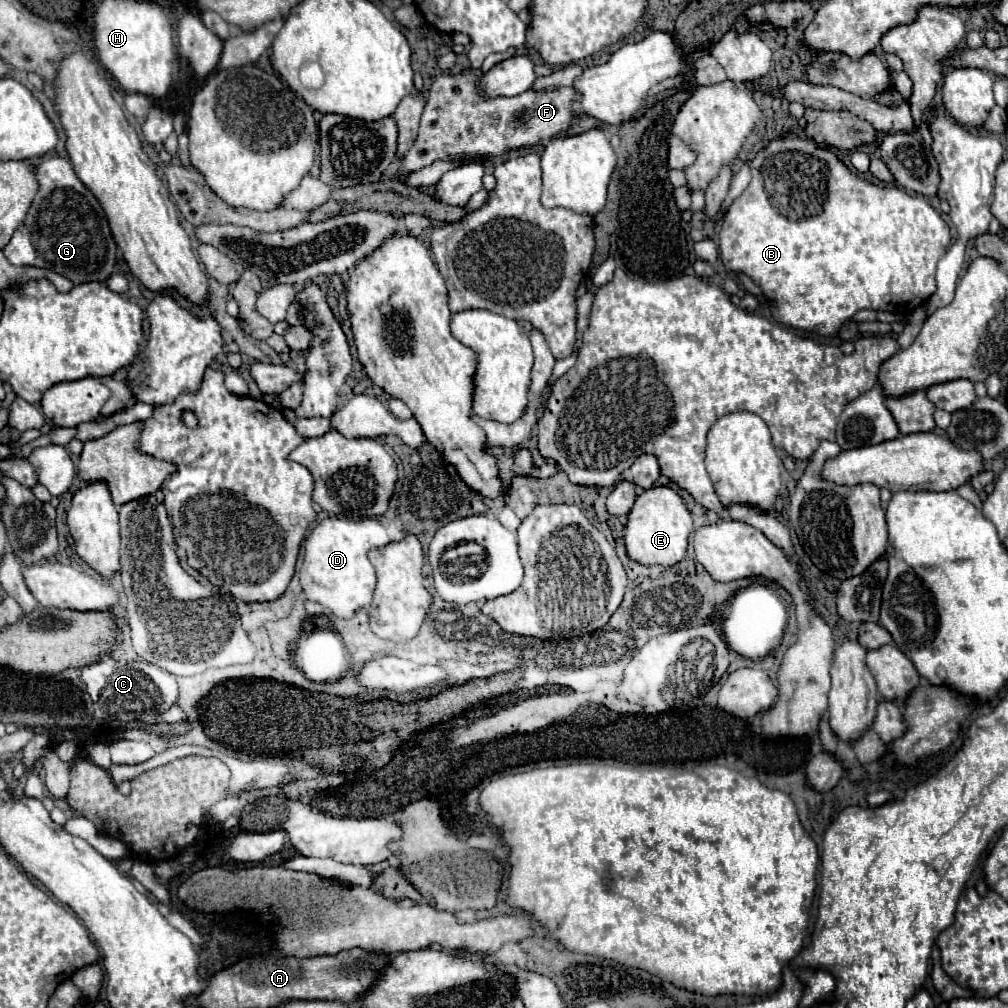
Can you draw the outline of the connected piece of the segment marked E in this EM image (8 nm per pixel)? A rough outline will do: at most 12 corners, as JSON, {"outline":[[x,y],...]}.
{"outline":[[669,486],[643,490],[625,524],[643,566],[685,558],[691,512]]}

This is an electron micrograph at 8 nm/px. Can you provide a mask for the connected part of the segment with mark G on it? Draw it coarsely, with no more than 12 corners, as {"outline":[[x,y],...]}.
{"outline":[[57,154],[35,162],[25,222],[3,248],[15,266],[73,284],[115,272],[97,198]]}

